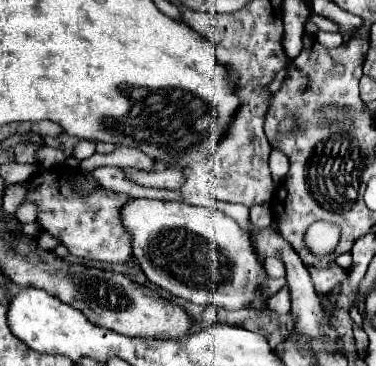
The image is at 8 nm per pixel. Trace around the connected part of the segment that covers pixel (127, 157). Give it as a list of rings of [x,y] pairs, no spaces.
[[[120,146],[109,154],[95,153],[90,158],[81,161],[79,168],[81,171],[91,173],[102,166],[118,168],[134,166],[134,168],[140,168],[140,170],[152,170],[154,168],[154,158],[150,158],[148,154],[142,154],[142,150],[134,150],[130,146]]]

